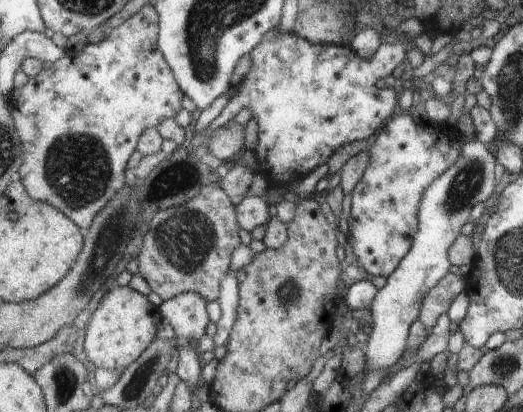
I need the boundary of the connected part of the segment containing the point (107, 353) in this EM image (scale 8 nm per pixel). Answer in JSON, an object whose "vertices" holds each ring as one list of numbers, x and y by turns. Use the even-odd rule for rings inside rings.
{"vertices":[[115,285,102,297,85,331,84,351,97,368,126,368,150,347,162,322,162,312,148,297,129,286]]}

